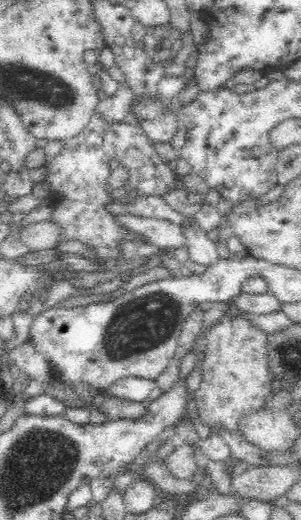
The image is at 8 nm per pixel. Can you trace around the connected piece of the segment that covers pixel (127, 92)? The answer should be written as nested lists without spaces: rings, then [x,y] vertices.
[[[127,81],[119,85],[119,88],[108,98],[102,97],[97,104],[96,112],[106,124],[113,121],[131,119],[131,104],[135,98]]]

